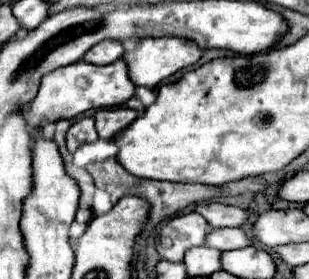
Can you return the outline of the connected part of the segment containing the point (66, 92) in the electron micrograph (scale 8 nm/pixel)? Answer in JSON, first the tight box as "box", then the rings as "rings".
{"box":[20,60,134,128],"rings":[[[84,60],[62,66],[58,70],[48,72],[38,88],[38,94],[34,100],[30,100],[26,106],[20,108],[20,114],[24,116],[26,124],[32,128],[44,128],[50,122],[58,122],[62,118],[76,118],[78,114],[90,110],[90,108],[112,108],[124,104],[128,98],[134,96],[134,84],[128,80],[126,62],[116,60],[108,66],[96,66],[86,64]]]}

